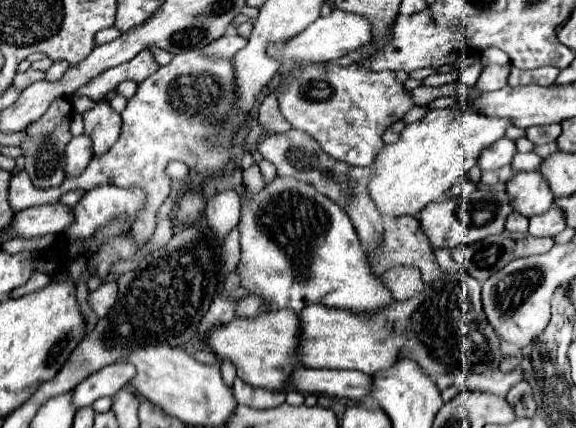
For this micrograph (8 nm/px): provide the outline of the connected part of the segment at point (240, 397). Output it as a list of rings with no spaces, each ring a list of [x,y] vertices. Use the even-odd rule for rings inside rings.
[[[239,377],[235,379],[233,385],[233,395],[237,399],[237,403],[247,405],[247,407],[255,407],[255,409],[269,409],[269,407],[277,407],[285,401],[285,391],[269,391],[269,389],[257,389],[253,385],[245,385]]]

